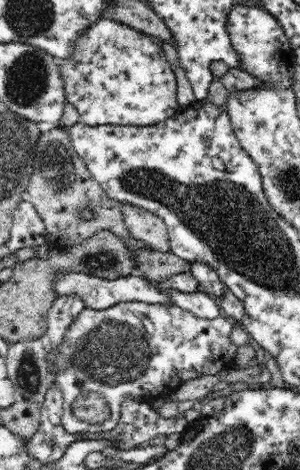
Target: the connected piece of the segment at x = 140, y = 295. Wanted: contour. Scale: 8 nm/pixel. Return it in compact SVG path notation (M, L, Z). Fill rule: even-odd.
M56 272L53 291L55 295L77 294L85 304L85 308L92 309L105 309L113 304L126 301L140 301L174 306L171 298L165 294L165 290L161 290L158 283L150 282L138 274L132 274L114 280L106 280L88 276L80 272Z

